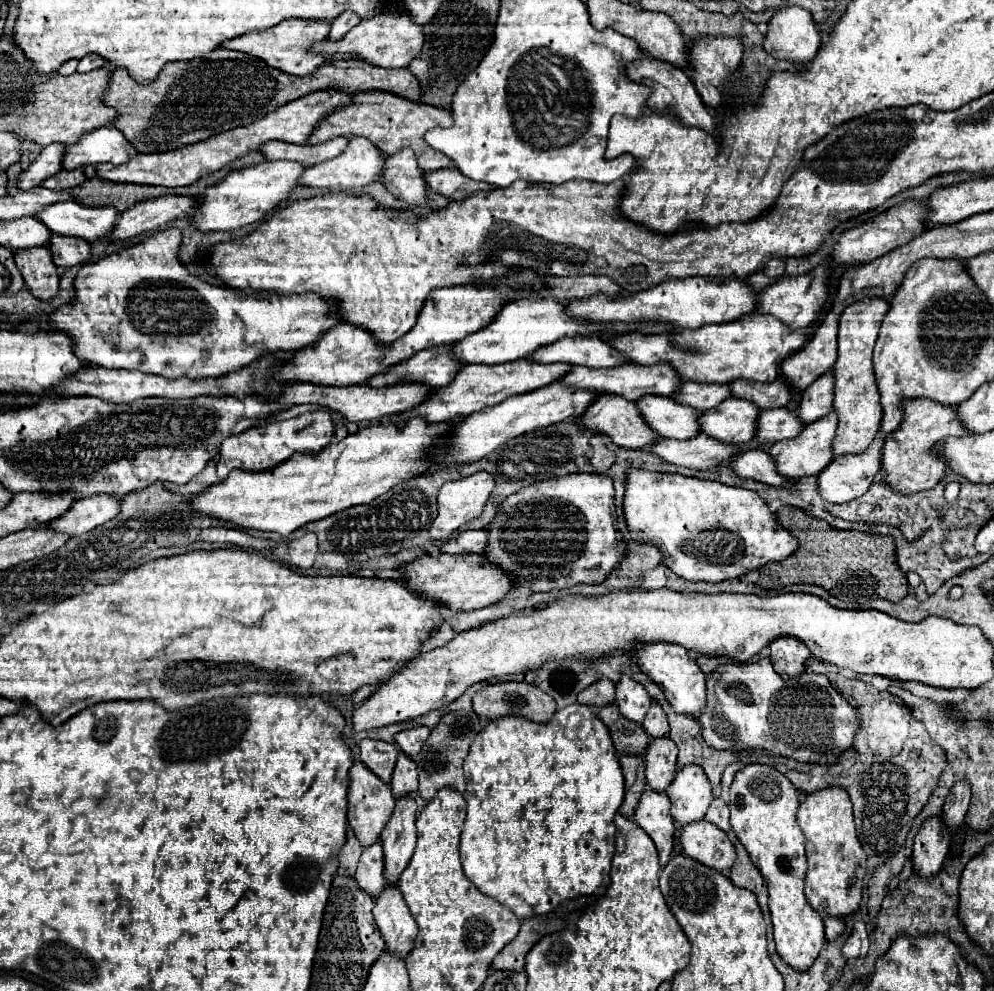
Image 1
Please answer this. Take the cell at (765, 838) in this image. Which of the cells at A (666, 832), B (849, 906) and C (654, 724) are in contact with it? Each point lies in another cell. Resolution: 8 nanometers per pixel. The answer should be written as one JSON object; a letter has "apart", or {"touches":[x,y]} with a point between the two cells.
{"A":"apart","B":{"touches":[805,876]},"C":"apart"}

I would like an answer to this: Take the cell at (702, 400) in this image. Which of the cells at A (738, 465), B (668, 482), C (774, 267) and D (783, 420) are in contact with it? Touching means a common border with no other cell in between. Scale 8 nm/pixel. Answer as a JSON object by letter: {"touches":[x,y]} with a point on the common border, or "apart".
{"A":"apart","B":"apart","C":"apart","D":"apart"}

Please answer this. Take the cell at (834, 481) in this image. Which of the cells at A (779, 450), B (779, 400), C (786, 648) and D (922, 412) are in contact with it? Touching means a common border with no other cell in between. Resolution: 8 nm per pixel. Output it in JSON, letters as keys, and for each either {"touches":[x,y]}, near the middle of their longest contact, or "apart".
{"A":{"touches":[825,467]},"B":"apart","C":"apart","D":{"touches":[881,453]}}

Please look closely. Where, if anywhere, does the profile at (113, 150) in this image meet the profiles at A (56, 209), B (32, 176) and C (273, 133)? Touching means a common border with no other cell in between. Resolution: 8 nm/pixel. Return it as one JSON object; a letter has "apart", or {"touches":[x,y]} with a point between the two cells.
{"A":"apart","B":{"touches":[62,157]},"C":{"touches":[116,164]}}

